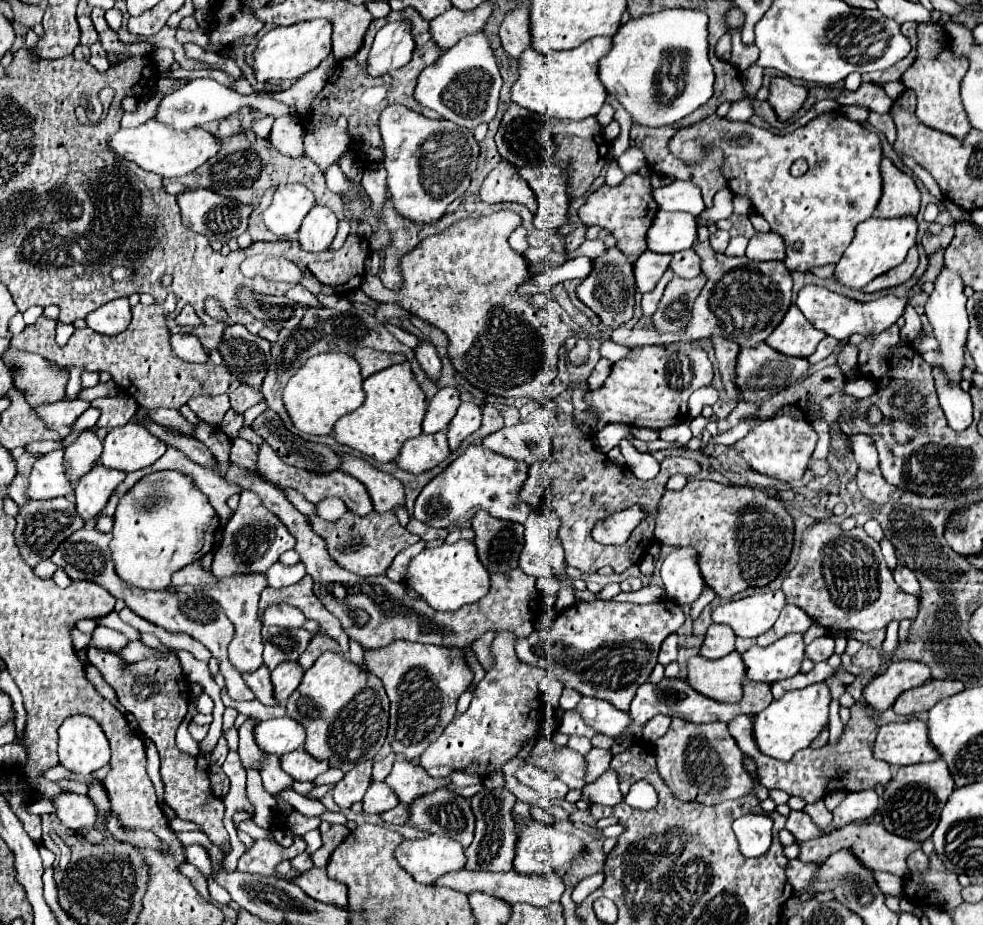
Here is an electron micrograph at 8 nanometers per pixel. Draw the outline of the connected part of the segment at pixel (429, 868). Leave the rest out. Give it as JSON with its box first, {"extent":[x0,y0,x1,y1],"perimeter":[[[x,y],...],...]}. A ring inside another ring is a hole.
{"extent":[396,835,466,885],"perimeter":[[[430,835],[426,839],[404,841],[396,849],[396,859],[418,883],[434,885],[446,873],[466,867],[464,847],[450,837]]]}

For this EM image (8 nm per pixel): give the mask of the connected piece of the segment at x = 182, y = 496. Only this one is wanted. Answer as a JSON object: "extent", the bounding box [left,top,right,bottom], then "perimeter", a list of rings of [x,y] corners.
{"extent":[112,469,218,589],"perimeter":[[[174,469],[142,477],[120,497],[112,529],[112,561],[122,581],[140,589],[166,589],[174,571],[202,557],[206,531],[218,529],[218,515],[190,475]]]}

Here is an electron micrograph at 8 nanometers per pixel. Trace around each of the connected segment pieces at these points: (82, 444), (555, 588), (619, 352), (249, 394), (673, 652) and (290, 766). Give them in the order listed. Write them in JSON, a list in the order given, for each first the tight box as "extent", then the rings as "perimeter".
[{"extent":[64,429,102,483],"perimeter":[[[84,429],[80,437],[66,447],[64,465],[66,465],[66,473],[70,481],[76,483],[84,473],[88,473],[92,465],[98,461],[100,453],[102,453],[102,443],[96,437],[96,431]]]},{"extent":[536,577,560,595],"perimeter":[[[540,577],[536,581],[536,587],[543,595],[553,595],[559,591],[560,582],[554,577]]]},{"extent":[600,341,632,363],"perimeter":[[[604,341],[604,343],[600,345],[600,355],[602,355],[602,357],[606,357],[606,359],[610,359],[612,363],[616,363],[616,361],[620,361],[620,359],[628,357],[628,355],[630,355],[630,351],[632,351],[632,349],[624,349],[622,345],[612,343],[612,341]]]},{"extent":[229,385,260,414],"perimeter":[[[238,385],[229,395],[230,406],[240,414],[244,413],[250,405],[256,405],[260,401],[260,393],[250,389],[248,385]]]},{"extent":[658,633,678,665],"perimeter":[[[672,633],[672,635],[668,635],[668,637],[664,639],[658,661],[660,661],[662,665],[668,665],[668,663],[676,661],[676,655],[678,655],[678,633]]]},{"extent":[282,749,330,781],"perimeter":[[[296,749],[290,755],[282,757],[282,769],[294,781],[314,781],[320,773],[326,773],[330,765],[326,765],[326,761],[318,761],[316,757],[310,757],[306,749]]]}]

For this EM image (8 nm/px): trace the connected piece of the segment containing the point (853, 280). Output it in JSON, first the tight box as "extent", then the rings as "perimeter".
{"extent":[834,217,918,289],"perimeter":[[[870,217],[862,225],[858,225],[856,235],[848,249],[844,251],[842,259],[836,265],[834,277],[838,283],[862,289],[866,283],[870,283],[874,277],[890,271],[892,267],[900,265],[906,259],[906,253],[912,245],[916,245],[916,235],[918,235],[918,223],[916,217],[892,217],[892,219],[880,219],[880,217]]]}

